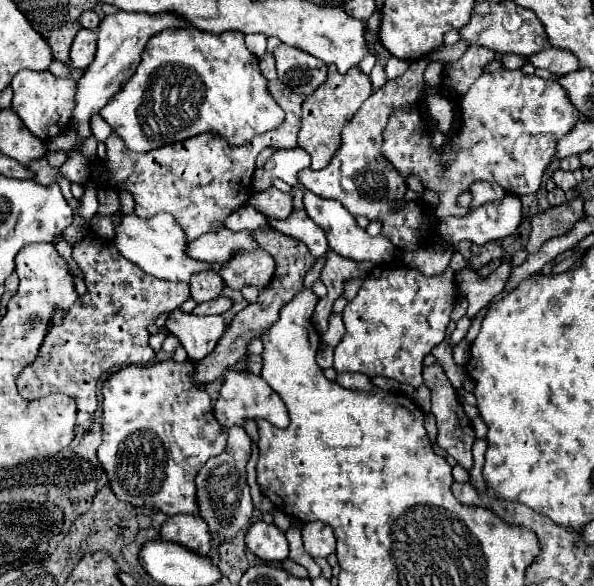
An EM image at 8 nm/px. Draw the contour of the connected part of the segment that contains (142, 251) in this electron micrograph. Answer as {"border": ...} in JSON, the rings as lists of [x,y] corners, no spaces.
{"border":[[[135,213],[121,215],[121,221],[115,225],[115,245],[125,259],[139,265],[143,271],[157,279],[189,283],[193,273],[211,269],[211,263],[201,263],[185,255],[185,233],[169,213],[159,213],[151,219],[141,219]]]}

